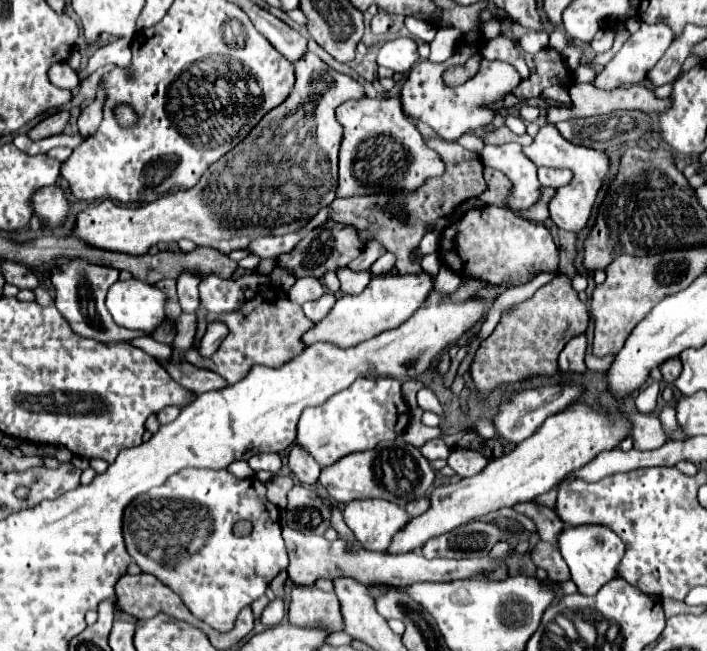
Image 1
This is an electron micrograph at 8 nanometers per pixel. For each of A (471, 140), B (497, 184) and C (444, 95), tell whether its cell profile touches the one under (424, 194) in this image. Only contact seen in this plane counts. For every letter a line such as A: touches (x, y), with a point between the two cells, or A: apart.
A: touches (467, 148)
B: touches (485, 182)
C: touches (447, 140)

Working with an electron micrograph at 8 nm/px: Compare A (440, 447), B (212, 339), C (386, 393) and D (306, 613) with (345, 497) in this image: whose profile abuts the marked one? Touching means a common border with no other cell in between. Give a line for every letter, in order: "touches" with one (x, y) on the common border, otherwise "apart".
A: touches (423, 455)
B: apart
C: touches (361, 451)
D: apart

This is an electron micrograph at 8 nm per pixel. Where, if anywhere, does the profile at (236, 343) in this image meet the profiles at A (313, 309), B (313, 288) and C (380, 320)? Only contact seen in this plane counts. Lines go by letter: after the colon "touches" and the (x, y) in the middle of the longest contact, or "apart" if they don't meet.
A: touches (307, 316)
B: touches (292, 300)
C: touches (305, 333)

